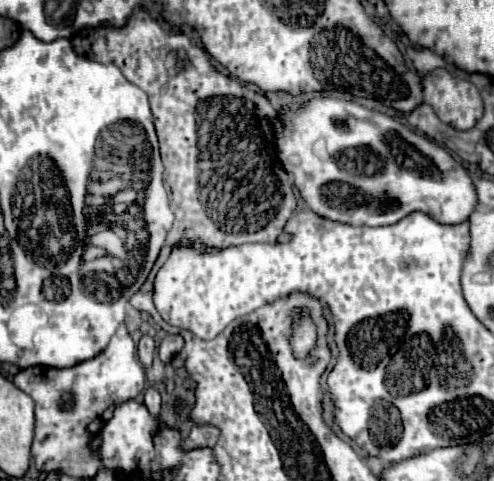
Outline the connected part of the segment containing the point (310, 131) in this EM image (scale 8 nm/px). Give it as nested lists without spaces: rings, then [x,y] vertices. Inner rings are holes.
[[[320,97],[310,101],[298,113],[290,113],[288,119],[274,119],[272,123],[282,165],[288,173],[294,173],[294,183],[300,189],[302,199],[320,217],[350,225],[378,227],[398,223],[412,211],[422,211],[438,223],[458,225],[478,207],[476,187],[468,171],[454,161],[444,147],[414,133],[384,113],[370,111],[352,101]]]

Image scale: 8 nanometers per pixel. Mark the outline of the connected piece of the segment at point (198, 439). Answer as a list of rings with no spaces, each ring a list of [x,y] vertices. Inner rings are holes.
[[[194,425],[190,435],[184,439],[182,449],[192,451],[192,449],[202,449],[202,447],[214,447],[218,439],[218,429],[210,425]]]

